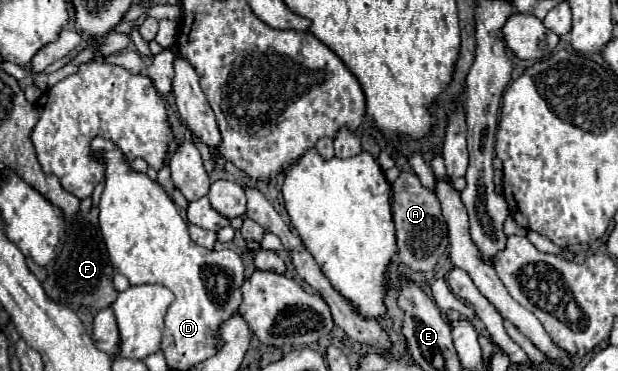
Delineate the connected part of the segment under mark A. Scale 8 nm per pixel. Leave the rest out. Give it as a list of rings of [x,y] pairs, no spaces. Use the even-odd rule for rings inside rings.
[[[401,172],[391,188],[391,212],[397,228],[397,248],[399,260],[411,270],[429,272],[435,268],[437,258],[447,248],[447,224],[441,216],[439,198],[429,188],[421,186],[419,178],[413,172]]]

